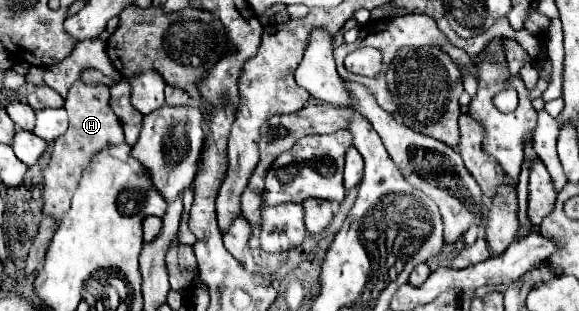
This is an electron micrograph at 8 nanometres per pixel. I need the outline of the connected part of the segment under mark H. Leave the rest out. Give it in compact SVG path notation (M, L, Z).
M78 78L72 84L72 88L66 96L66 104L64 104L68 118L70 118L70 126L68 126L66 134L62 134L54 140L54 150L52 150L50 162L44 170L44 188L42 188L42 198L44 198L42 214L44 216L54 216L60 220L62 214L70 208L72 194L74 194L74 190L80 182L80 176L82 176L86 164L90 162L92 154L96 154L106 144L124 142L122 124L116 118L116 114L110 110L108 98L110 98L110 88L106 84L84 84L82 78Z

